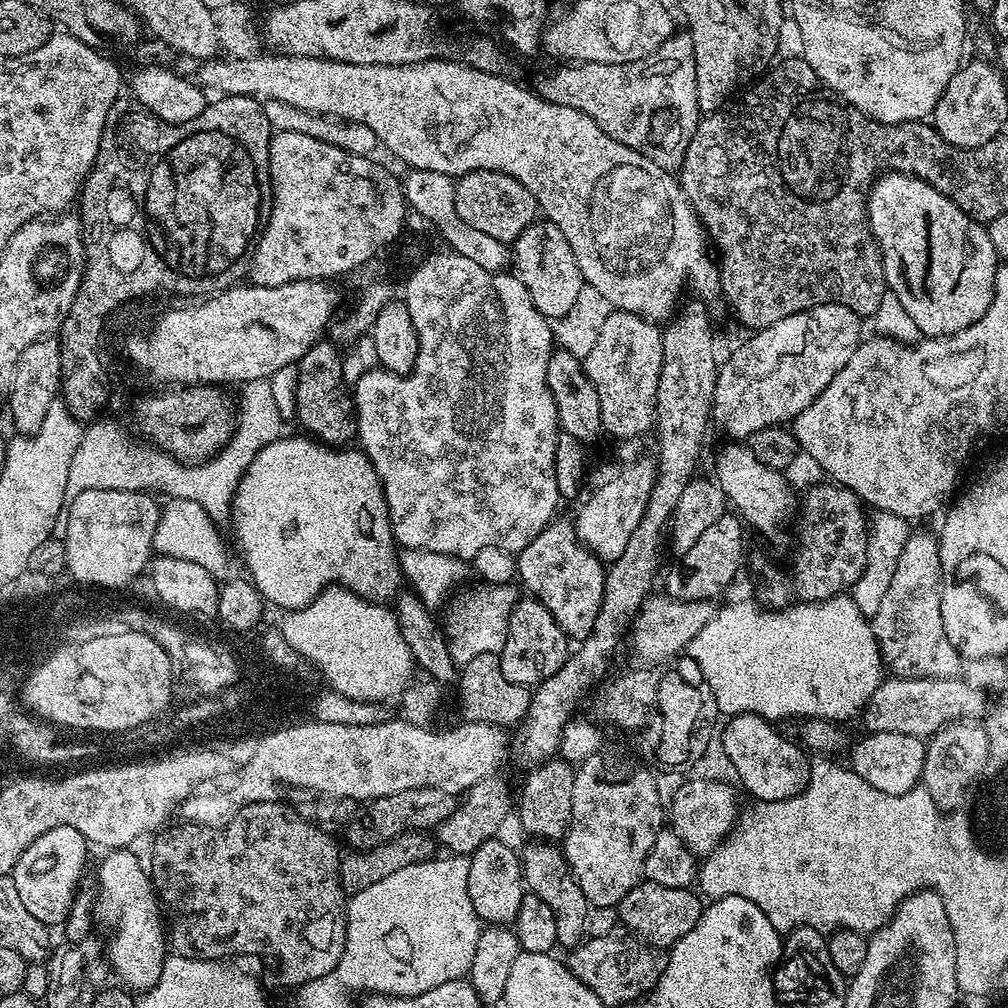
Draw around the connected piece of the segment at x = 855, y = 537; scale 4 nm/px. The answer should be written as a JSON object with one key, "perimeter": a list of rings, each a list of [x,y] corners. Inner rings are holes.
{"perimeter":[[[835,482],[816,484],[802,500],[800,540],[804,549],[796,560],[796,573],[791,576],[764,556],[752,560],[756,580],[760,585],[756,592],[759,603],[769,609],[787,608],[797,602],[818,603],[840,593],[847,593],[862,578],[867,568],[870,520],[864,517],[866,505],[849,488],[841,488]]]}

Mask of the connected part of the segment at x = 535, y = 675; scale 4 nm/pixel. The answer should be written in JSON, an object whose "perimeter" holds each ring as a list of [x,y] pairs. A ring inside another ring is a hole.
{"perimeter":[[[535,598],[517,599],[509,616],[509,633],[506,644],[499,654],[502,674],[510,678],[510,682],[535,686],[546,678],[558,674],[570,655],[570,637],[564,633],[562,626],[554,622],[554,614],[542,606]]]}

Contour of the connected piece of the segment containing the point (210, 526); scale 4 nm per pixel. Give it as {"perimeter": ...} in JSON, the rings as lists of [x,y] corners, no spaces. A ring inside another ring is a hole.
{"perimeter":[[[169,499],[163,505],[160,521],[154,530],[153,549],[161,556],[172,558],[183,558],[185,562],[195,562],[197,566],[202,566],[208,574],[215,578],[217,582],[233,579],[232,564],[228,561],[228,548],[224,545],[224,540],[220,537],[217,521],[202,510],[202,506],[193,500]]]}

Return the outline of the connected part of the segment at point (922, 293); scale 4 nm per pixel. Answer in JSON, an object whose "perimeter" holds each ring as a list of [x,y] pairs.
{"perimeter":[[[895,170],[883,173],[868,193],[868,229],[884,259],[887,291],[898,294],[906,314],[914,318],[914,326],[918,326],[921,337],[953,336],[958,330],[966,330],[966,326],[974,326],[974,322],[990,310],[998,267],[994,242],[990,242],[990,234],[983,223],[972,220],[934,186]]]}

